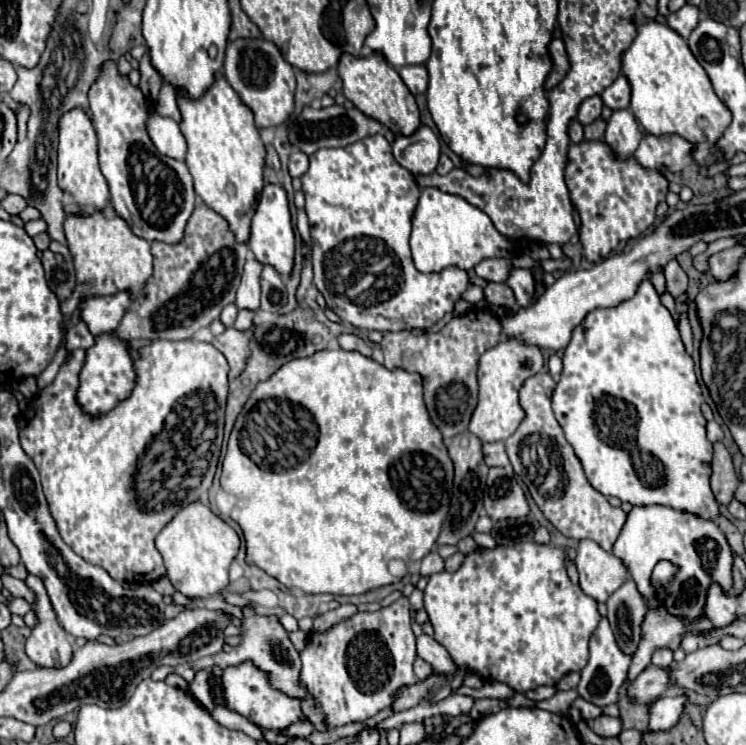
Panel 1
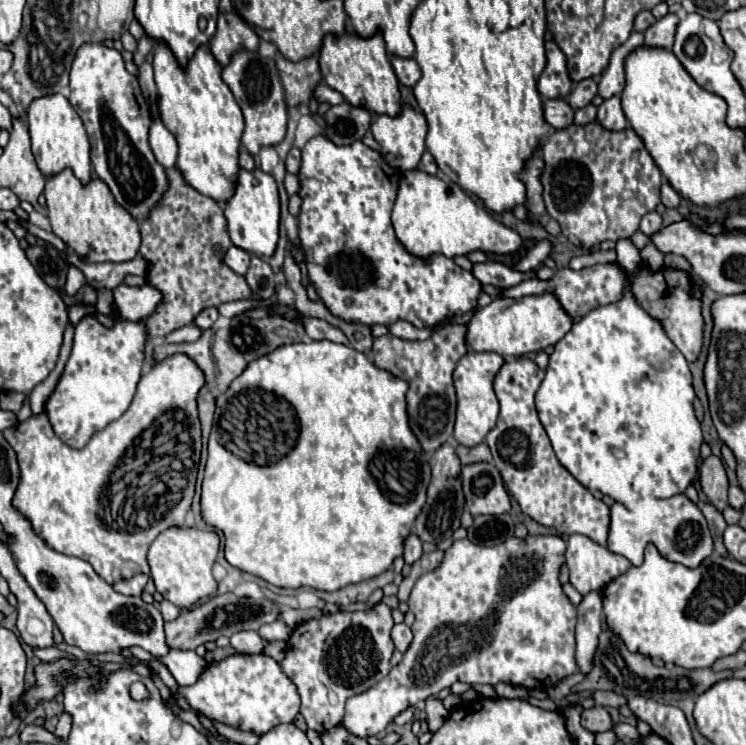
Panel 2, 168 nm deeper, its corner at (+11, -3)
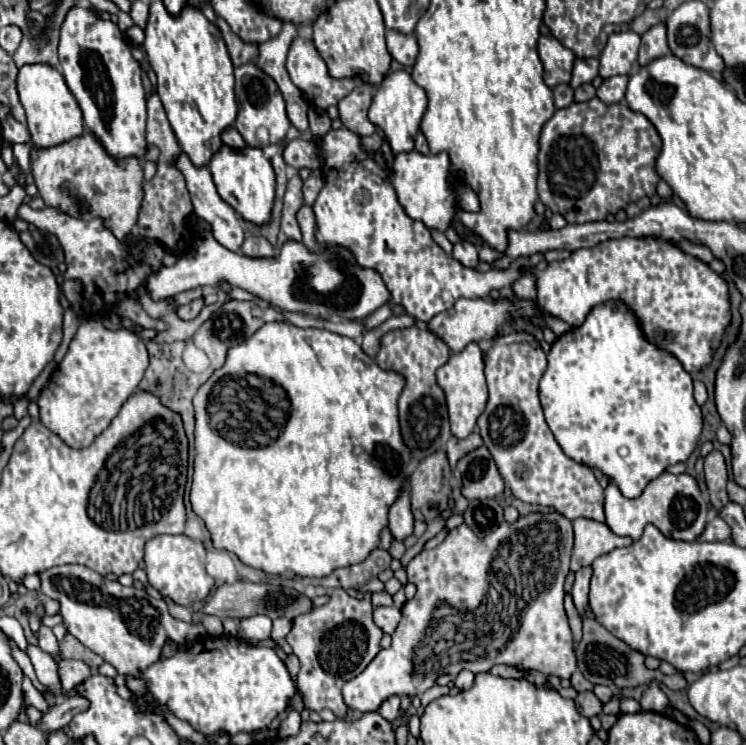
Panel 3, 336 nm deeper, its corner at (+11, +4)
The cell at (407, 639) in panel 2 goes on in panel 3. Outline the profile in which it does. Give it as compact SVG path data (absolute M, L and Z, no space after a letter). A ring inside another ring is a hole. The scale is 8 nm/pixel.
M376 607L374 609L374 623L384 631L384 633L394 633L402 613L398 607Z

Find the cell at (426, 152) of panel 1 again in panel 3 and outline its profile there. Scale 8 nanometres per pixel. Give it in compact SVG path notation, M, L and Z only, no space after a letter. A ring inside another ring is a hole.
M404 69L386 73L384 79L376 85L368 117L374 125L378 125L386 133L394 155L408 153L414 149L414 139L416 139L418 127L420 127L420 119L426 111L426 105L428 105L426 103L426 91L420 85L416 85L414 79L410 77L410 73Z

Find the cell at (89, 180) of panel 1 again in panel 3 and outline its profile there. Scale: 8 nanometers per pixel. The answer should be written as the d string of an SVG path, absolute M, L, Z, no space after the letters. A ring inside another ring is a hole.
M30 63L20 67L16 77L16 89L20 95L20 103L26 109L28 129L32 135L32 143L36 147L60 145L84 133L84 119L78 101L72 95L72 91L68 91L66 81L56 67L48 63Z

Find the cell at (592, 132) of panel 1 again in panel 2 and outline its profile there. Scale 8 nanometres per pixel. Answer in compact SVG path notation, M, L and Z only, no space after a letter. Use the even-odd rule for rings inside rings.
M588 104L586 108L580 108L574 116L574 124L578 126L586 126L588 122L594 122L594 120L596 120L596 106L592 104Z

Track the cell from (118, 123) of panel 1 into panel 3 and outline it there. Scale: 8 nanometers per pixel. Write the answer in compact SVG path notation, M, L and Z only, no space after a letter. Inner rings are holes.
M76 1L70 9L68 15L60 27L60 43L58 43L58 55L60 55L60 65L64 79L74 93L82 113L84 113L84 125L90 129L106 147L106 151L114 157L130 157L136 155L138 159L144 157L146 153L146 99L144 99L144 87L140 81L140 65L130 53L130 45L124 37L124 33L118 29L116 23L100 19L96 11L86 9Z

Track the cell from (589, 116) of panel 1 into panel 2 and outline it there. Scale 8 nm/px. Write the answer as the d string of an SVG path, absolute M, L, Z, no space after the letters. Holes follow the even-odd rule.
M588 78L588 80L578 82L566 100L574 110L580 110L580 108L588 106L594 96L596 96L596 82L594 82L594 78Z

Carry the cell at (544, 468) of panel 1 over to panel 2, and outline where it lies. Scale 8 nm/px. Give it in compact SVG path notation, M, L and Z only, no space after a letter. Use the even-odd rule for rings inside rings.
M528 358L506 362L496 374L494 392L500 402L500 416L496 428L486 436L494 466L500 470L504 484L526 516L554 528L562 536L584 534L604 546L610 528L610 508L602 500L596 500L590 490L558 462L534 408L534 396L542 380L544 372Z

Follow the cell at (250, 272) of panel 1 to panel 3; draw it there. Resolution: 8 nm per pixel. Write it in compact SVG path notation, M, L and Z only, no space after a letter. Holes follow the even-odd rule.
M180 153L174 161L174 167L184 175L186 179L186 189L192 197L192 205L194 205L194 213L208 221L212 225L212 233L216 237L218 243L222 243L224 247L228 247L230 251L240 251L242 247L242 241L244 241L244 231L242 231L242 225L240 225L240 219L236 215L236 211L232 207L228 207L228 203L224 203L224 199L220 199L218 191L216 191L216 185L212 181L212 175L210 175L210 169L204 165L204 167L196 167L192 165L192 161L188 159L186 153Z

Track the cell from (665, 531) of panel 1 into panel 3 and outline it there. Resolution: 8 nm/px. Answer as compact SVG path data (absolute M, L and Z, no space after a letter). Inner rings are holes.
M664 473L648 483L648 487L642 491L640 497L628 499L620 493L616 483L610 483L604 489L606 501L604 501L604 511L606 511L606 525L616 533L616 535L628 535L632 539L638 539L642 535L642 529L646 523L654 523L666 537L682 539L682 541L696 541L698 535L706 527L706 499L702 497L702 491L698 487L698 481L690 473Z

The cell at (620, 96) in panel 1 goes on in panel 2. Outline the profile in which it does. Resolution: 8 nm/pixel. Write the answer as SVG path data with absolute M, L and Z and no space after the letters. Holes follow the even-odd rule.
M632 32L630 38L612 52L612 58L610 58L610 66L604 70L604 74L598 78L598 96L608 100L612 96L618 96L622 94L624 90L624 58L634 50L638 48L640 44L644 42L644 34L642 32Z

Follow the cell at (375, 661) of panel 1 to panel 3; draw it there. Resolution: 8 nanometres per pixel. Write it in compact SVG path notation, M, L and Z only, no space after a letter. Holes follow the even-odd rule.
M334 589L330 601L314 611L292 619L292 629L286 641L292 645L294 655L300 661L298 691L304 705L310 711L330 709L336 717L346 717L340 713L340 689L342 685L362 673L366 665L380 651L382 631L372 621L372 603L368 597L352 597L344 589Z

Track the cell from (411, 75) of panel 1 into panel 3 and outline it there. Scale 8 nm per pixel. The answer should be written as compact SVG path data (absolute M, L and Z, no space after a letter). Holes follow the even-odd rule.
M386 31L386 45L390 55L402 63L404 67L412 67L418 57L418 41L414 33L402 33L402 31Z

